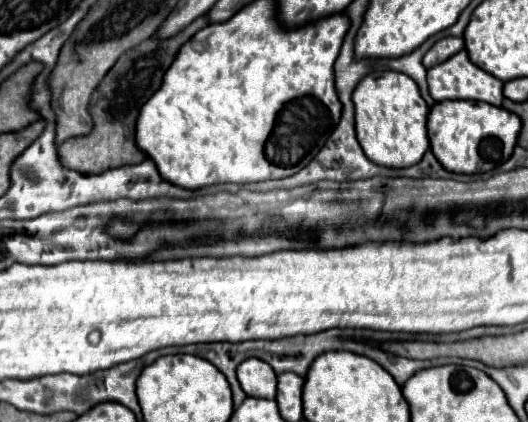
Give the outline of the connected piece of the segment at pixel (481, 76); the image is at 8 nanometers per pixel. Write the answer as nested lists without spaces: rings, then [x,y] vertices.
[[[460,50],[446,62],[434,66],[428,70],[428,86],[430,86],[430,96],[440,102],[440,100],[452,100],[452,98],[464,98],[464,100],[482,100],[494,106],[500,106],[504,96],[502,96],[502,86],[504,82],[498,80],[496,76],[484,72],[482,68],[474,66],[468,58],[466,50]]]

